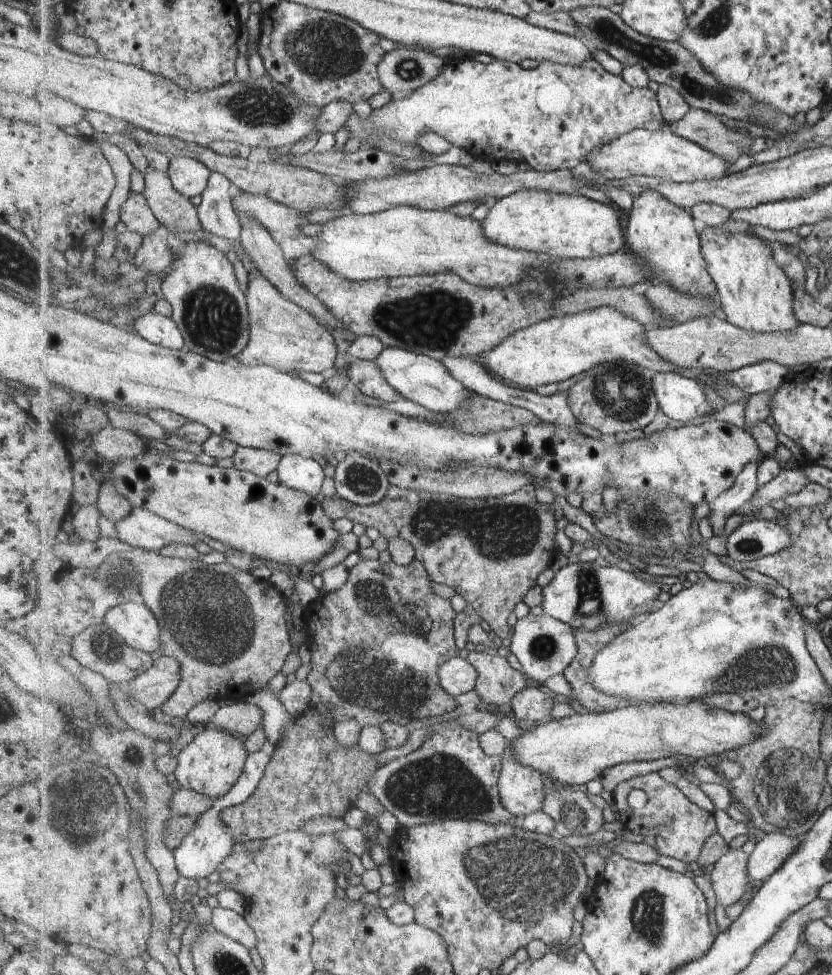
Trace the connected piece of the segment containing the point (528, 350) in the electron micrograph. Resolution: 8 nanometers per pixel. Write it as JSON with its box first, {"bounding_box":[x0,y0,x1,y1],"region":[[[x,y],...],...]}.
{"bounding_box":[481,308,679,389],"region":[[[599,308],[599,310],[587,310],[579,314],[567,314],[563,317],[555,317],[538,322],[533,326],[518,330],[506,338],[501,345],[491,350],[488,356],[481,360],[482,364],[497,378],[506,383],[517,385],[524,389],[533,389],[545,384],[557,384],[563,380],[569,380],[573,376],[579,376],[587,370],[592,370],[597,364],[607,365],[614,362],[636,364],[656,372],[677,372],[679,366],[670,361],[665,361],[653,347],[649,346],[645,332],[647,328],[643,324],[635,322],[633,318],[627,318],[625,314],[617,312],[615,308]]]}

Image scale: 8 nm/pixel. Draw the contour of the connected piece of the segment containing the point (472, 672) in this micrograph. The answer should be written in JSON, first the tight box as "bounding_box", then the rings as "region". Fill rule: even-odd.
{"bounding_box":[438,657,478,697],"region":[[[453,657],[441,666],[438,676],[440,685],[452,697],[476,690],[478,672],[467,658]]]}

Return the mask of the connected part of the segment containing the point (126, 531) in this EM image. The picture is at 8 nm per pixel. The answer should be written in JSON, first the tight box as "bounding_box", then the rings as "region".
{"bounding_box":[116,507,198,552],"region":[[[134,507],[116,527],[119,540],[150,552],[156,552],[162,544],[193,545],[198,541],[190,529],[167,521],[145,507]]]}

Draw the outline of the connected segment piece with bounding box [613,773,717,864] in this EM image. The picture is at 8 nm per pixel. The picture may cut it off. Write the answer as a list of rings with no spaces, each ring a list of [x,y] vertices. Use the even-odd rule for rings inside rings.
[[[658,773],[636,776],[631,780],[622,782],[613,792],[613,802],[623,819],[629,818],[629,822],[635,820],[637,826],[639,826],[639,822],[645,822],[649,818],[647,826],[659,828],[655,837],[655,846],[659,850],[659,854],[676,858],[687,864],[698,860],[707,840],[717,833],[717,822],[715,822],[713,813],[696,806],[677,786],[665,782],[661,778],[661,774]],[[633,790],[643,790],[646,794],[647,807],[649,807],[653,820],[649,818],[645,808],[637,810],[631,806],[631,802],[627,798],[631,796]],[[643,810],[645,810],[645,814],[643,814]]]

